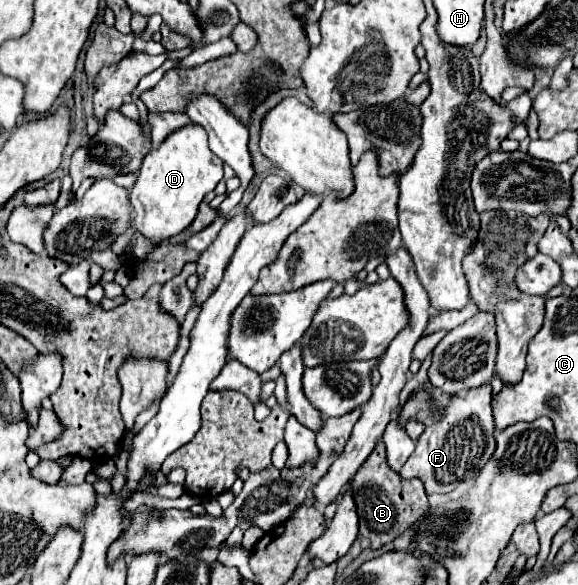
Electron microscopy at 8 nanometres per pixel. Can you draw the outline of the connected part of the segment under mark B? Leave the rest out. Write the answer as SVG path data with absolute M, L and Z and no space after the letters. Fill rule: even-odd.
M379 441L377 449L361 465L351 481L351 489L357 501L359 513L359 533L371 541L371 549L381 549L385 543L395 541L405 529L421 521L429 511L429 501L425 487L417 479L401 479L399 473L389 469L385 461L385 445Z

